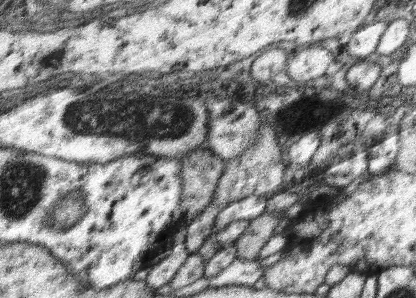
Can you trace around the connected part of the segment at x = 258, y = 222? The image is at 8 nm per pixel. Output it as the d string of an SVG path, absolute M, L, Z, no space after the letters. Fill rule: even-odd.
M266 212L250 220L250 225L234 243L237 248L237 259L257 258L260 249L273 237L274 229L285 216L285 212Z

